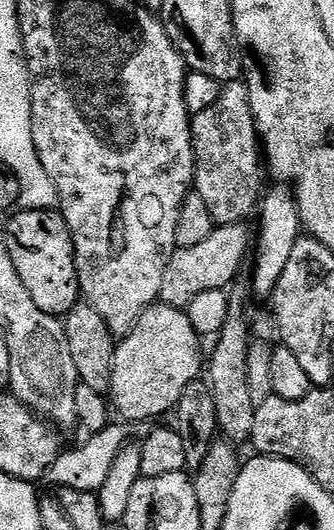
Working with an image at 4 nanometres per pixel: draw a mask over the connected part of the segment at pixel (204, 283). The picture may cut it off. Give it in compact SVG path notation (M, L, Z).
M248 224L218 225L211 231L211 235L207 235L207 239L203 239L203 243L195 243L195 247L186 249L178 248L173 254L163 275L160 304L188 310L195 295L203 295L203 291L216 289L228 290L229 284L240 275L241 264L244 261L246 264L250 253L251 229Z

